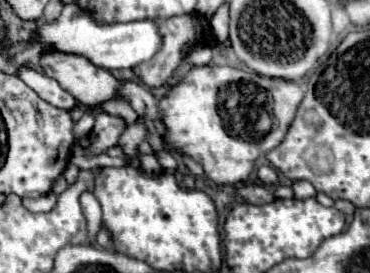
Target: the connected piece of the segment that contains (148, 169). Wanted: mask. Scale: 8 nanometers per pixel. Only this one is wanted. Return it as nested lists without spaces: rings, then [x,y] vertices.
[[[141,155],[139,157],[141,159],[141,169],[145,171],[145,173],[149,173],[149,175],[157,175],[157,173],[161,173],[163,169],[161,169],[161,165],[157,163],[157,159],[155,159],[155,155]]]

